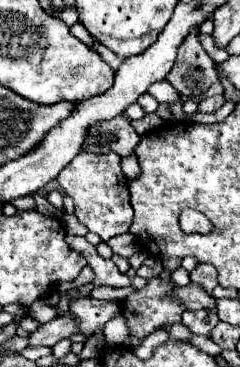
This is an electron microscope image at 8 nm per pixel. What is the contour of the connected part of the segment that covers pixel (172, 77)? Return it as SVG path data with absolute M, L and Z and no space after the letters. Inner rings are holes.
M199 26L185 36L177 52L177 60L167 76L167 82L185 96L205 92L211 84L221 82L215 72L215 62L207 56L199 42Z

